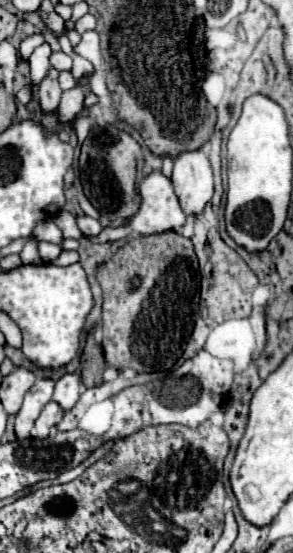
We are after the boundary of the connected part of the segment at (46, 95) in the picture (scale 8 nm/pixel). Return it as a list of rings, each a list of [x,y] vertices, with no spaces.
[[[50,70],[50,74],[42,80],[38,96],[40,96],[40,108],[44,114],[54,114],[60,102],[60,86],[58,86],[58,70]]]

